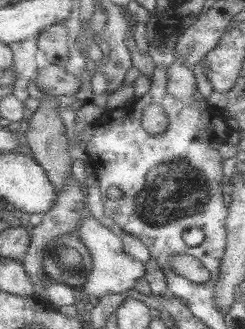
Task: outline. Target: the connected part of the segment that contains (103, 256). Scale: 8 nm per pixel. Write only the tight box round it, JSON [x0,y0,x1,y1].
[77,213,145,303]

